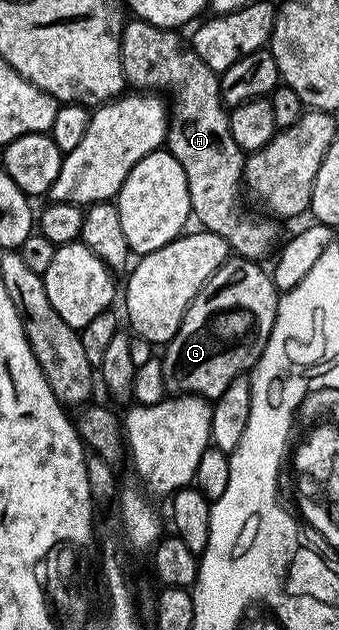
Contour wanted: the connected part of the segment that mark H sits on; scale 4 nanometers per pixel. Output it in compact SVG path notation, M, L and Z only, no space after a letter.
M133 17L131 20L125 21L124 31L122 32L122 40L120 41L120 55L122 56L122 68L124 69L124 77L129 83L132 82L133 87L139 88L144 92L163 92L170 99L170 117L168 119L168 136L166 139L166 148L178 160L178 164L182 164L182 172L186 172L186 184L190 188L190 204L192 205L191 217L196 218L201 227L210 232L214 232L218 236L222 236L222 240L228 242L229 251L233 255L241 258L251 258L253 260L264 260L268 253L275 251L278 246L276 242L276 226L277 223L271 217L263 216L264 218L255 218L252 214L244 214L244 210L240 207L240 190L242 194L242 187L244 186L244 159L246 157L245 151L238 148L238 144L234 144L234 136L230 136L230 128L228 127L229 111L226 109L224 99L220 96L220 79L217 71L210 69L206 64L202 64L202 60L190 48L186 48L186 38L183 33L176 30L167 30L161 26L155 26L149 22L143 22L141 18Z

